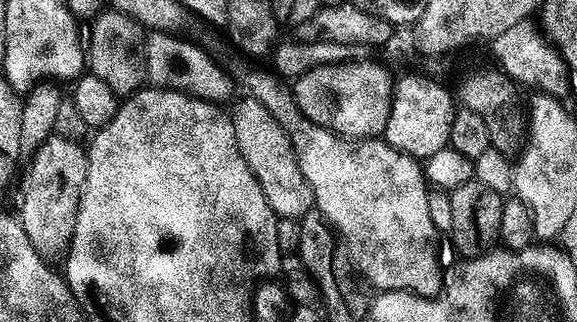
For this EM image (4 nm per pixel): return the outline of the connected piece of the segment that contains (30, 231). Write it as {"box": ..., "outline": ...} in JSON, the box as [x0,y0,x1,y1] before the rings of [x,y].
{"box":[21,137,89,260],"outline":[[[51,137],[28,159],[25,179],[21,182],[21,211],[23,232],[34,248],[46,260],[64,255],[75,232],[75,216],[81,203],[81,193],[87,180],[89,155],[80,142]]]}

